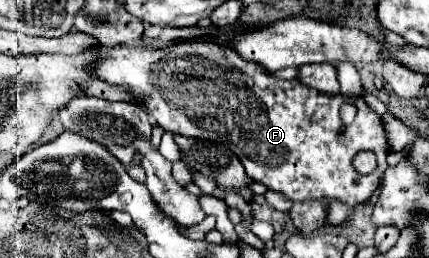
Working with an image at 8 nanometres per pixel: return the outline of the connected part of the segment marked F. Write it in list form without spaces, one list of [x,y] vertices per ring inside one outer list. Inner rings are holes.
[[[218,34],[184,40],[168,50],[148,50],[140,44],[122,44],[112,48],[112,52],[94,66],[94,72],[102,82],[126,86],[130,96],[142,96],[148,114],[154,116],[156,124],[160,124],[164,130],[192,138],[220,140],[224,146],[230,146],[252,180],[284,194],[292,202],[316,200],[326,210],[332,202],[342,202],[350,210],[366,204],[378,192],[378,182],[388,168],[386,156],[390,148],[384,126],[380,124],[380,116],[366,106],[364,98],[348,98],[342,94],[330,96],[304,86],[298,80],[278,80],[262,70],[262,66],[256,66],[256,62],[246,62],[236,50],[214,42],[216,36]],[[346,102],[358,108],[356,118],[350,126],[342,126],[340,122],[340,106]],[[360,150],[372,150],[378,154],[378,168],[372,174],[360,176],[352,166],[352,158]]]

